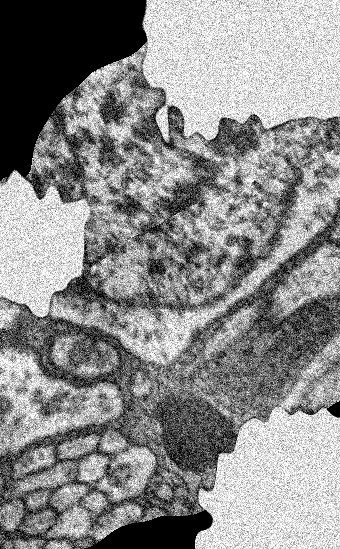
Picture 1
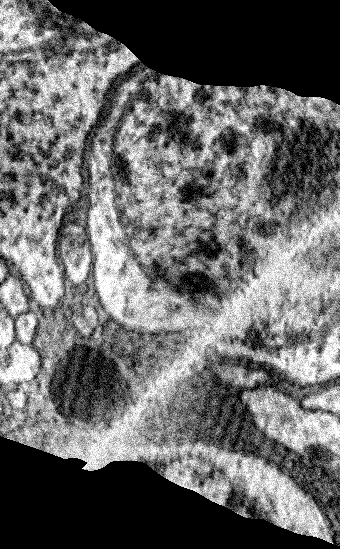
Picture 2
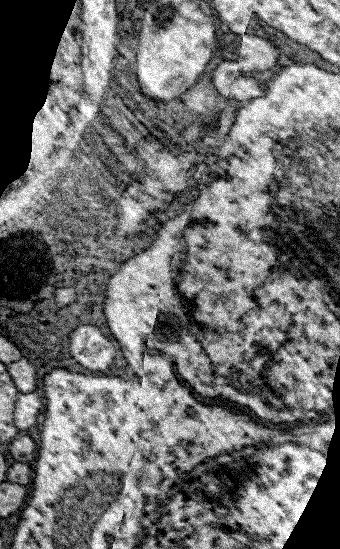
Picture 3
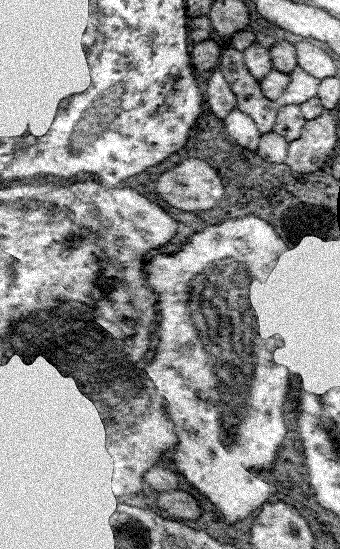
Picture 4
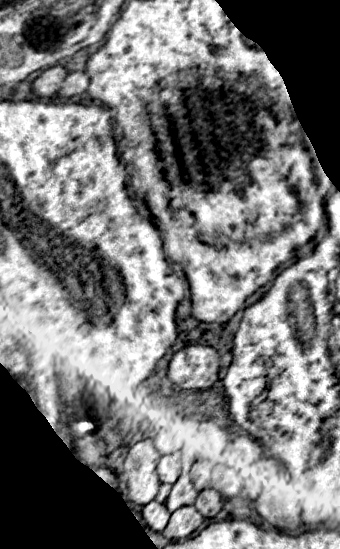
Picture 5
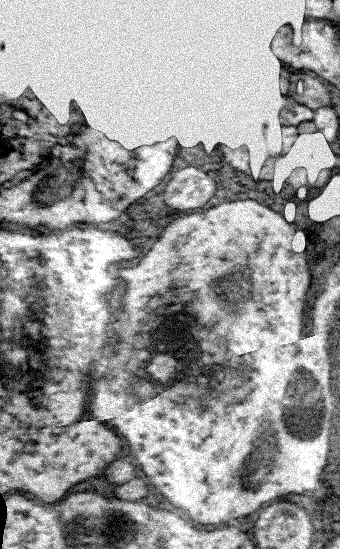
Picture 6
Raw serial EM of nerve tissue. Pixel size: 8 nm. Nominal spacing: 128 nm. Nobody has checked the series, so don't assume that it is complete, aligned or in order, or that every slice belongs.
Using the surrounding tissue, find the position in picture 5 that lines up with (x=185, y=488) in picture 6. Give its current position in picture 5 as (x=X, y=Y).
(x=28, y=106)

